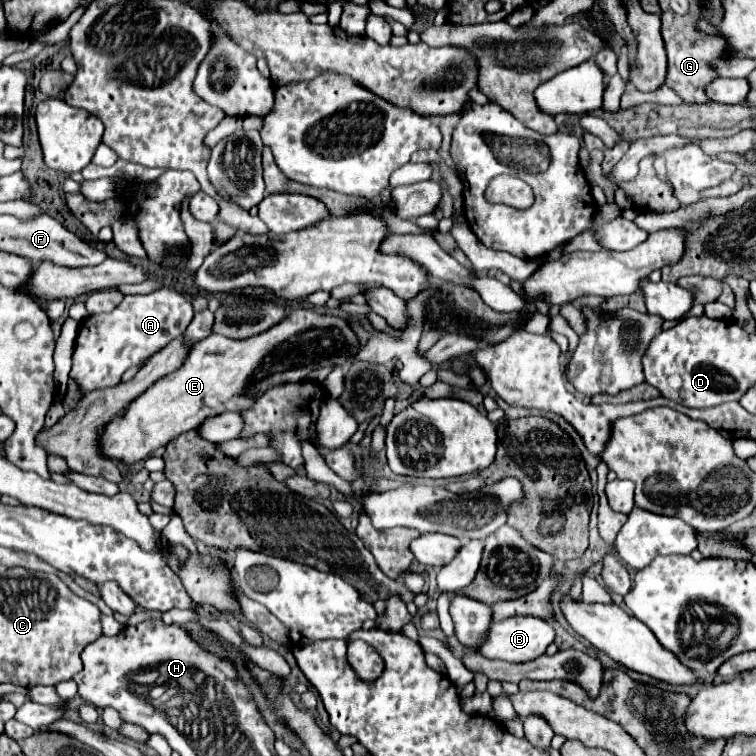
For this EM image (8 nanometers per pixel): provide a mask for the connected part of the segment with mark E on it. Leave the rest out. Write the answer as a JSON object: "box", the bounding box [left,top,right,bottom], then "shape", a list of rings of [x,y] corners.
{"box":[100,308,360,464],"shape":[[[298,308],[288,314],[282,322],[268,328],[262,334],[256,334],[252,338],[244,340],[232,340],[226,336],[208,336],[200,340],[192,354],[188,354],[184,366],[150,386],[142,396],[138,396],[128,408],[126,414],[116,418],[108,424],[108,428],[102,430],[100,444],[102,454],[106,454],[110,460],[122,460],[126,464],[134,464],[148,454],[156,452],[158,448],[166,446],[172,438],[194,430],[196,422],[202,422],[204,418],[210,418],[212,414],[222,414],[226,410],[240,412],[246,406],[250,406],[260,394],[264,394],[268,388],[284,384],[284,382],[302,382],[306,376],[322,366],[340,366],[350,356],[354,356],[360,350],[360,340],[350,328],[350,322],[346,316],[332,316],[324,312],[316,312],[312,308]]]}

